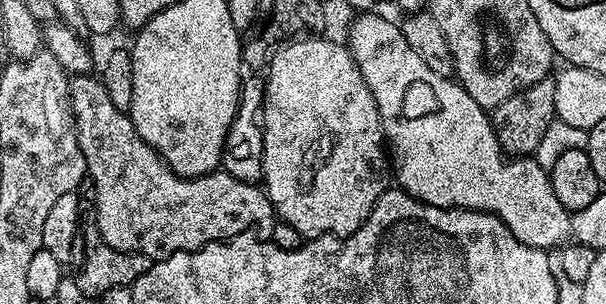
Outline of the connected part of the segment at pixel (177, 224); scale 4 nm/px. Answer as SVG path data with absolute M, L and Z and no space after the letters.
M88 74L85 76L74 76L72 75L69 80L69 95L71 97L71 115L75 121L75 137L77 138L77 142L81 146L81 154L85 154L85 162L87 163L87 176L89 180L92 180L95 183L95 216L93 216L93 222L98 226L99 233L101 234L101 238L105 238L105 242L109 242L109 246L113 246L113 250L121 250L122 252L139 252L143 256L148 256L151 261L156 260L164 260L165 258L169 258L173 254L177 254L178 252L195 252L199 248L204 248L207 244L218 244L220 240L231 240L235 236L241 236L247 233L250 233L252 230L259 230L255 228L264 228L264 230L270 229L272 225L276 223L277 213L274 208L271 207L271 199L268 198L266 191L262 187L256 186L254 184L246 184L245 182L241 182L237 178L233 178L227 172L222 170L216 170L213 172L208 172L206 176L179 176L174 172L174 170L163 161L155 150L149 145L147 145L144 140L141 138L141 134L137 134L137 130L133 126L133 122L131 121L130 115L126 112L122 112L121 110L117 110L117 106L113 106L112 100L109 99L109 94L105 94L105 86L103 85L102 79L96 78L94 80L94 75Z

